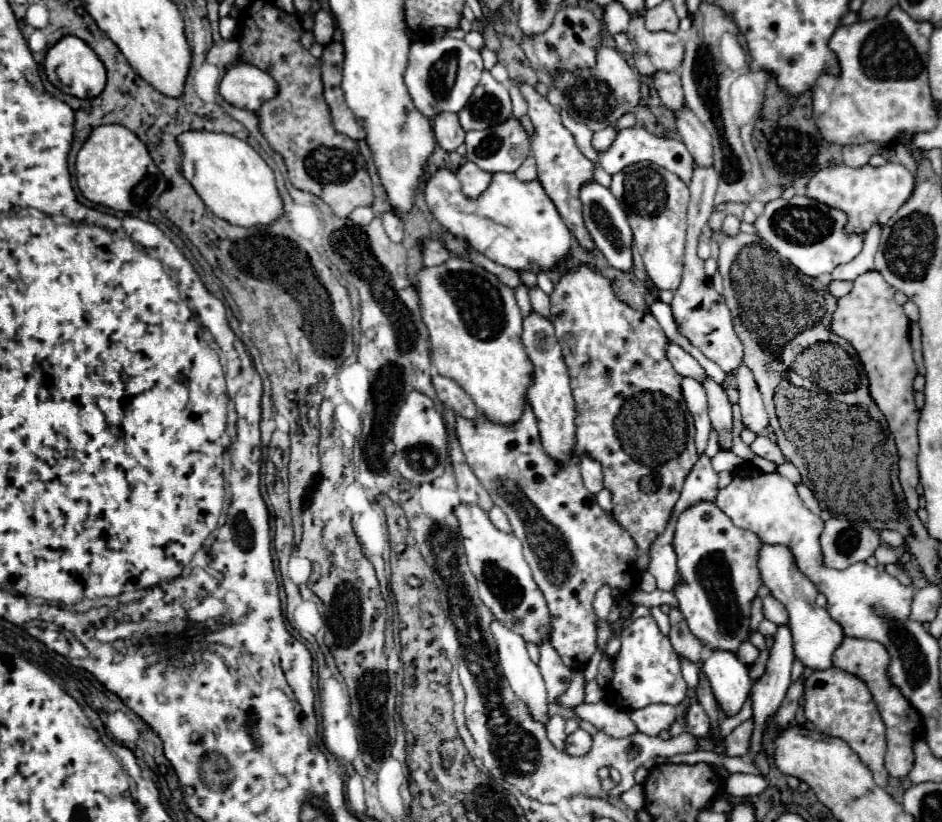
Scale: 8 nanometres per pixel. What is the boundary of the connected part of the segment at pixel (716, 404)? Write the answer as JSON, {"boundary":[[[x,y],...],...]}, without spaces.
{"boundary":[[[706,378],[704,390],[708,396],[708,410],[712,428],[718,434],[720,450],[732,450],[732,406],[724,394],[724,388],[718,386],[712,378]]]}

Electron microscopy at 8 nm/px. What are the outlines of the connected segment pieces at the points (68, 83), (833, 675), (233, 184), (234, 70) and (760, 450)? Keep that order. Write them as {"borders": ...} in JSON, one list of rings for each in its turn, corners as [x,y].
{"borders":[[[[64,36],[62,40],[58,40],[46,54],[44,60],[44,70],[48,74],[48,80],[60,88],[62,92],[76,96],[76,98],[96,98],[104,86],[106,86],[106,70],[104,64],[100,62],[100,58],[92,52],[92,48],[88,48],[86,42],[82,42],[76,36]]],[[[836,666],[828,670],[814,670],[804,680],[804,716],[816,726],[818,732],[826,736],[842,738],[860,756],[860,760],[872,770],[876,784],[886,786],[888,772],[884,768],[884,756],[886,756],[884,722],[862,678],[846,670],[840,670]]],[[[184,132],[178,136],[178,142],[184,152],[184,158],[182,158],[184,178],[194,186],[194,190],[198,192],[202,202],[218,218],[222,218],[230,224],[236,224],[236,226],[244,226],[244,228],[268,226],[280,218],[284,204],[282,204],[282,196],[276,188],[274,172],[248,142],[238,140],[230,134],[216,134],[216,132]]],[[[238,62],[228,66],[220,82],[220,94],[222,98],[226,98],[228,104],[236,108],[258,112],[260,104],[276,96],[276,82],[268,72]]],[[[758,436],[754,442],[752,442],[752,452],[756,456],[762,456],[762,458],[768,458],[772,460],[774,464],[784,464],[786,462],[786,456],[782,454],[782,450],[778,448],[776,442],[772,442],[768,436]]]]}

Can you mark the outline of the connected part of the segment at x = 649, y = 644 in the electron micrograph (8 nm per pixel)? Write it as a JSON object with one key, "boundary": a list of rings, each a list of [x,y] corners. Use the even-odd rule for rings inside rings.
{"boundary":[[[652,616],[630,620],[620,632],[620,644],[620,652],[612,662],[614,678],[610,682],[614,700],[620,708],[638,710],[648,704],[678,706],[686,698],[688,688],[680,672],[680,658],[672,650],[668,638],[658,630]]]}

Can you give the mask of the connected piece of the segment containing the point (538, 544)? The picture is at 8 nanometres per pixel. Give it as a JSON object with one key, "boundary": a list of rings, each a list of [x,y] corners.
{"boundary":[[[526,406],[520,422],[510,428],[494,424],[484,416],[478,416],[476,420],[456,416],[456,436],[476,478],[490,492],[494,504],[508,514],[514,536],[524,546],[524,558],[530,564],[534,580],[542,590],[552,614],[554,632],[550,644],[568,668],[584,668],[596,650],[596,614],[592,608],[596,590],[602,584],[610,584],[612,594],[626,596],[632,592],[630,588],[636,588],[640,580],[640,572],[636,568],[636,546],[632,536],[616,520],[608,518],[598,506],[594,494],[584,488],[580,478],[578,456],[574,456],[568,466],[560,466],[546,456],[540,444],[536,416],[530,406]]]}

